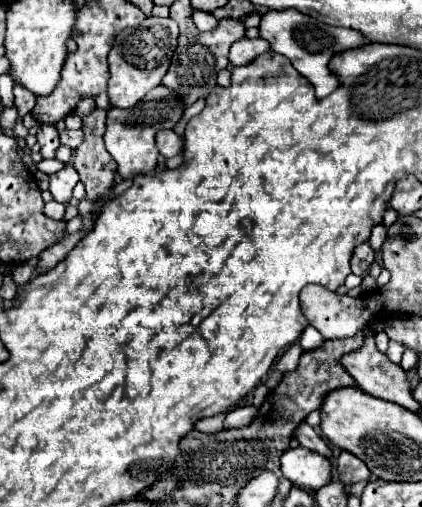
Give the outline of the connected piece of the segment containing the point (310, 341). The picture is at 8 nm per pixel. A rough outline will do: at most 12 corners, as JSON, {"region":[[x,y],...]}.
{"region":[[312,326],[302,332],[300,346],[304,350],[318,348],[324,338]]}

